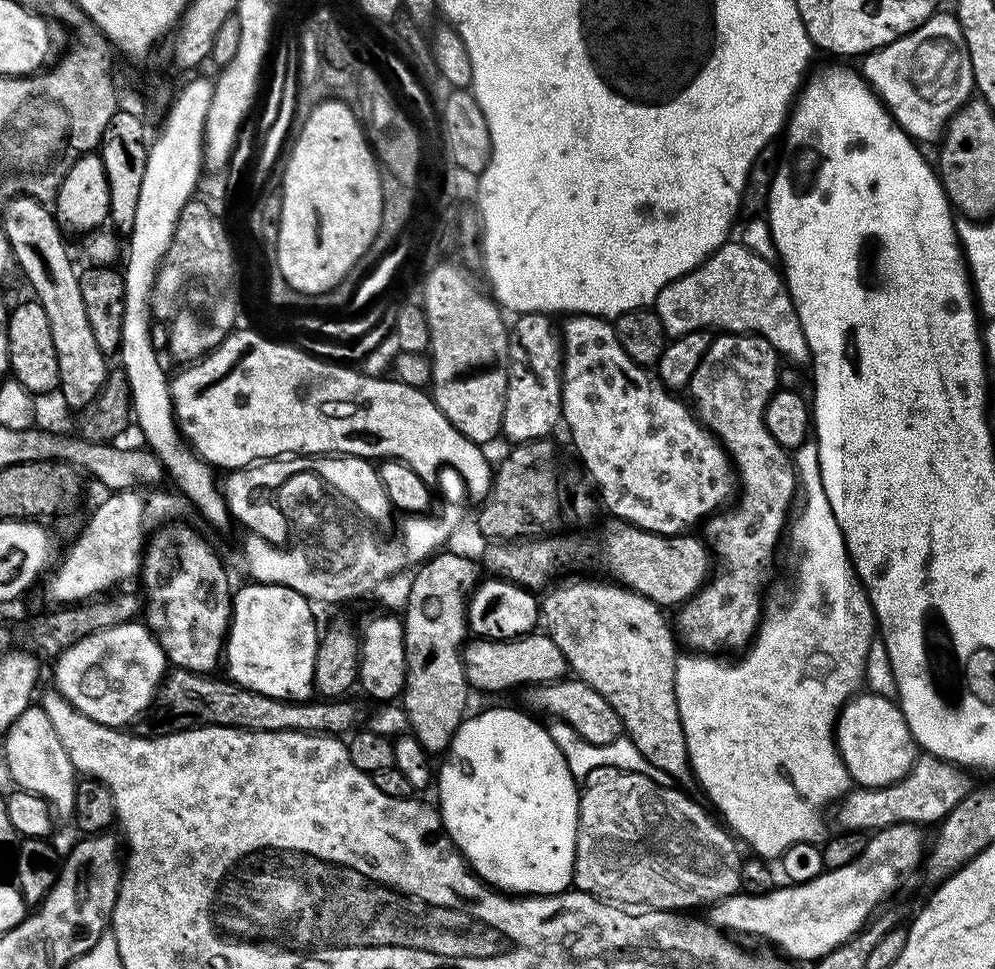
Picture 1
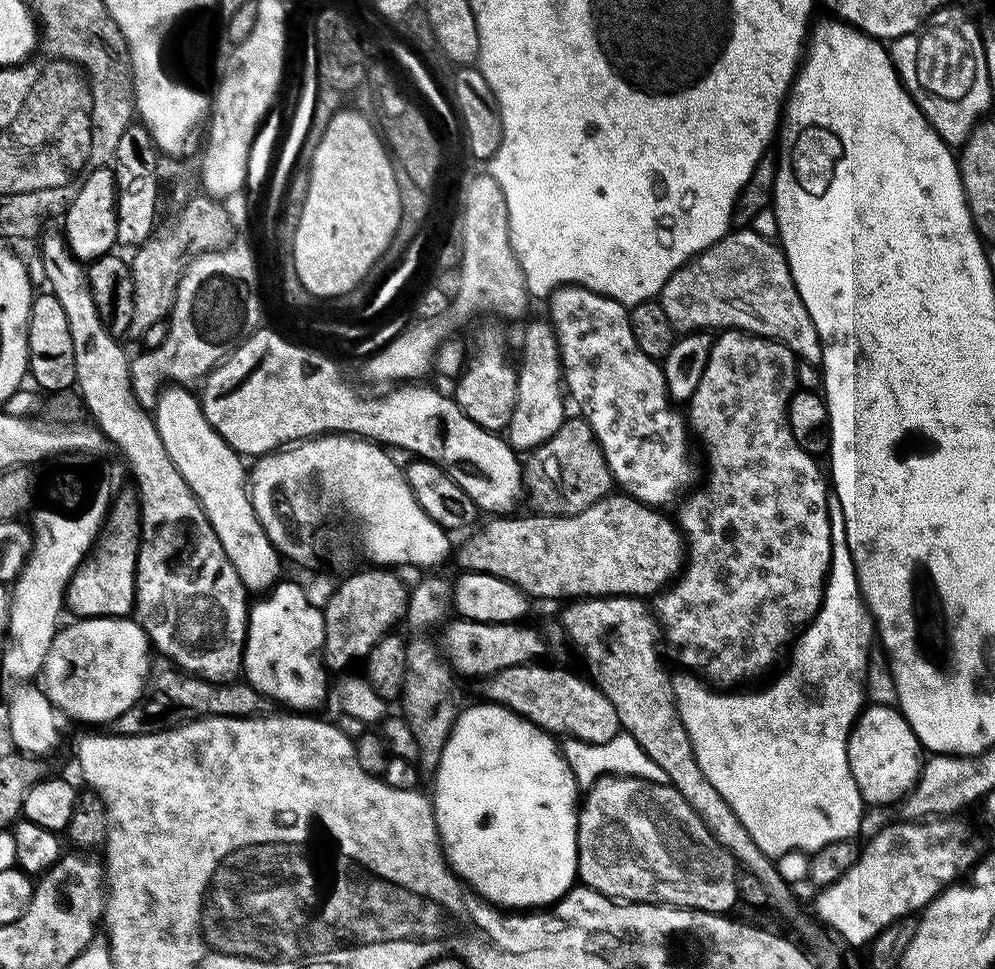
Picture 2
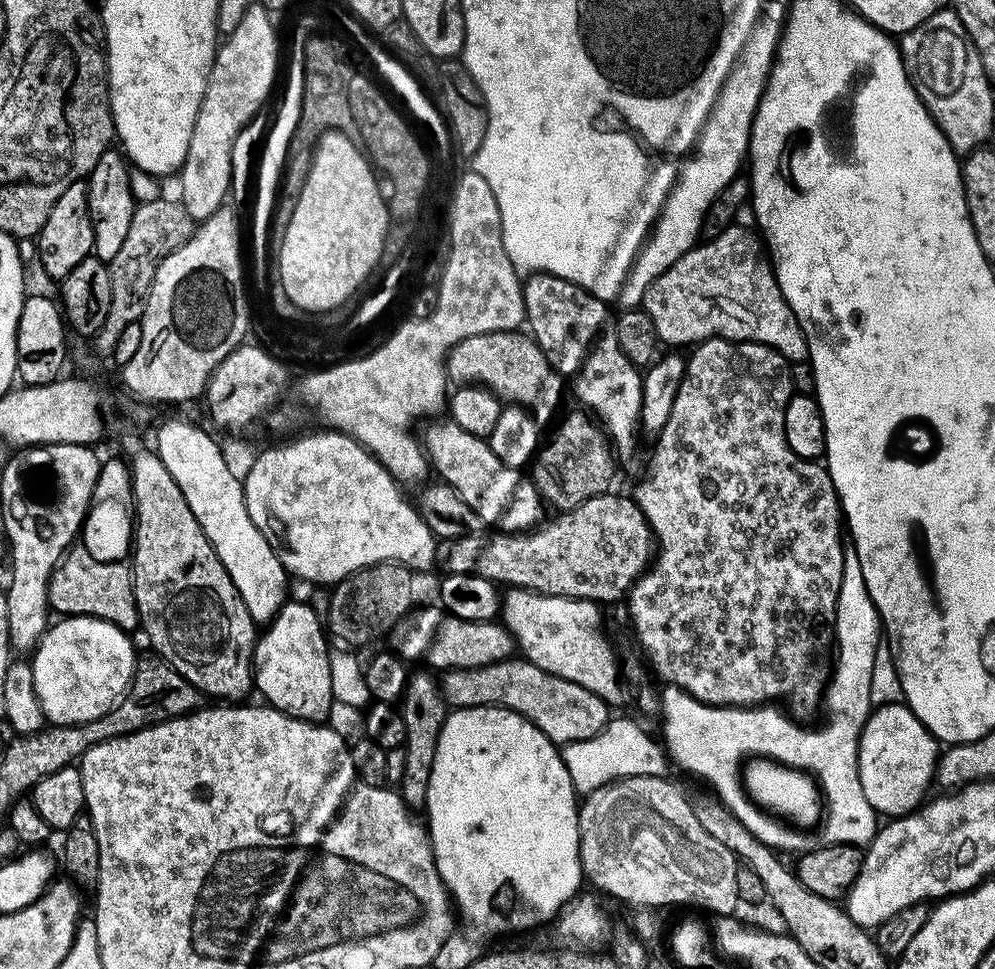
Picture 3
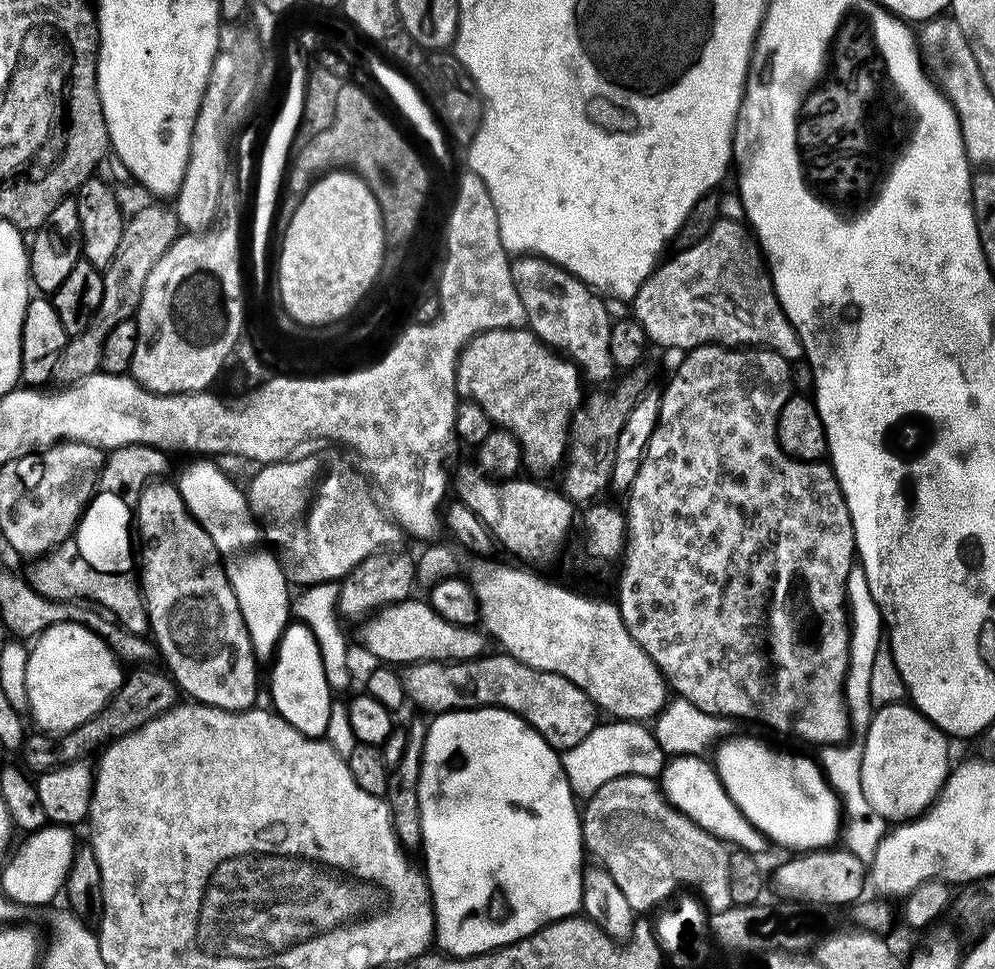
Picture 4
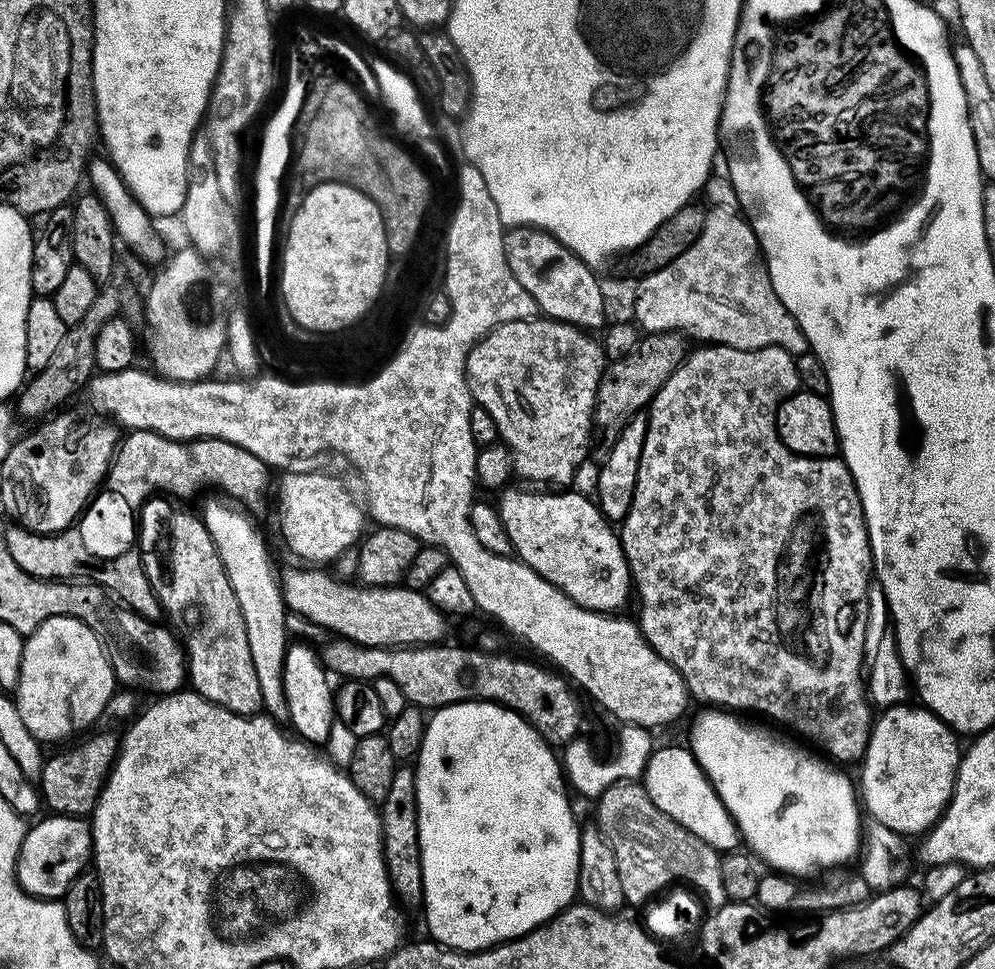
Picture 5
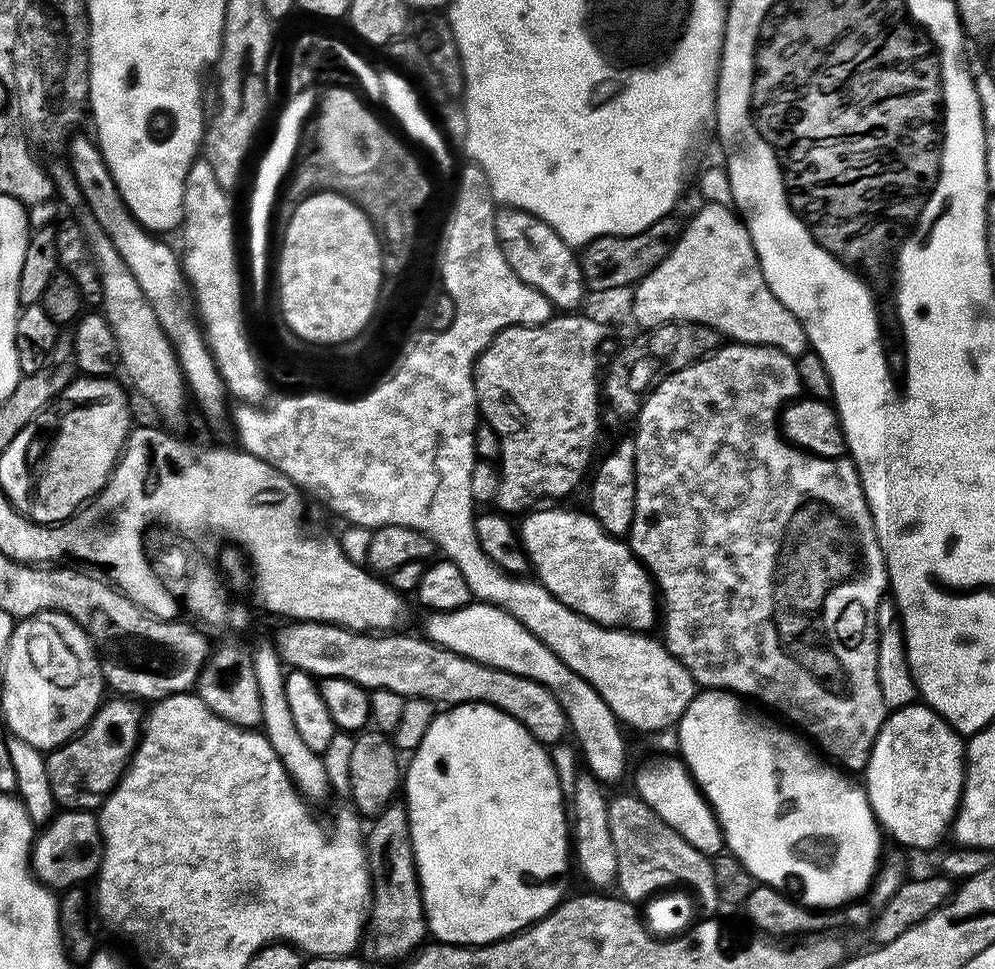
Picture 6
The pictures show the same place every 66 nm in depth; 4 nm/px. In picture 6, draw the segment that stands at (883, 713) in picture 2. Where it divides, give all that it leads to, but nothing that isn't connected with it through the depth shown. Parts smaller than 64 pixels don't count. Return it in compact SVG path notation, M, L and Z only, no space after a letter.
M923 702L897 708L885 720L874 750L868 759L866 791L876 822L900 844L908 848L932 848L943 836L949 835L952 822L960 807L960 795L964 793L966 771L966 744L934 709Z

